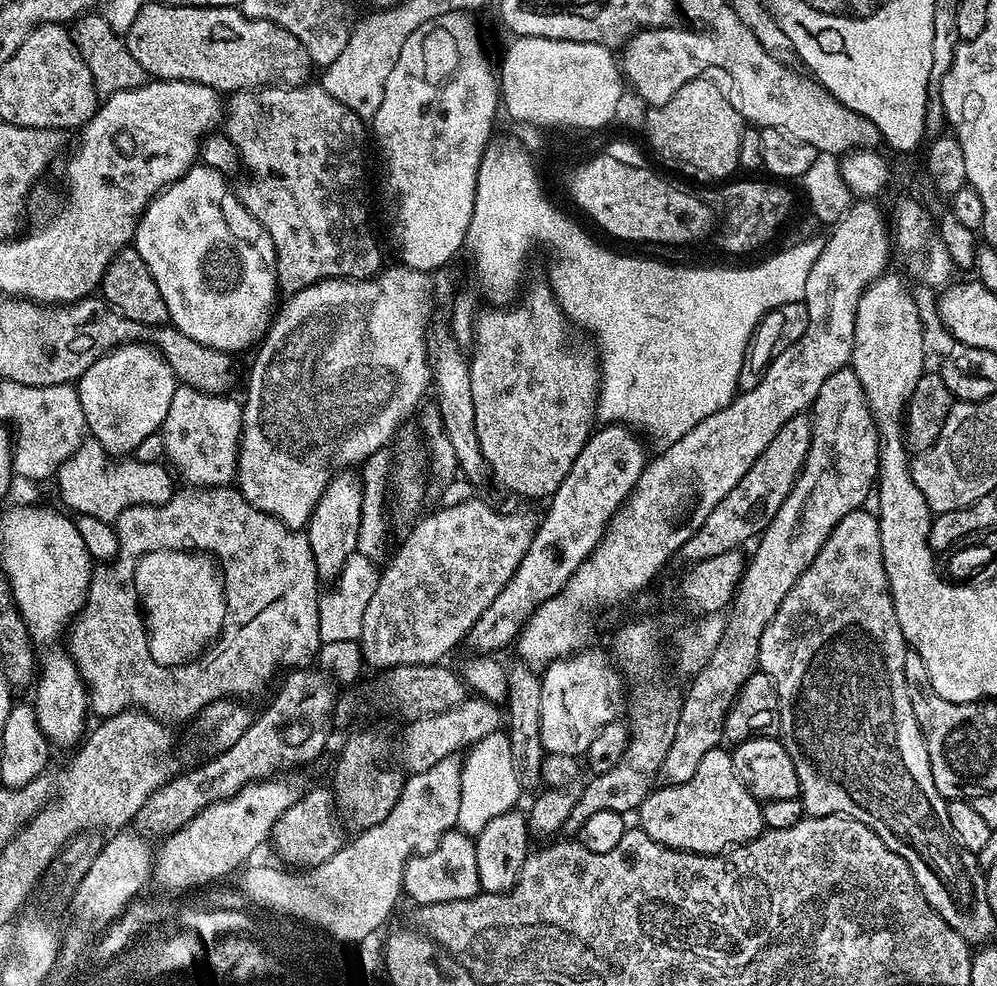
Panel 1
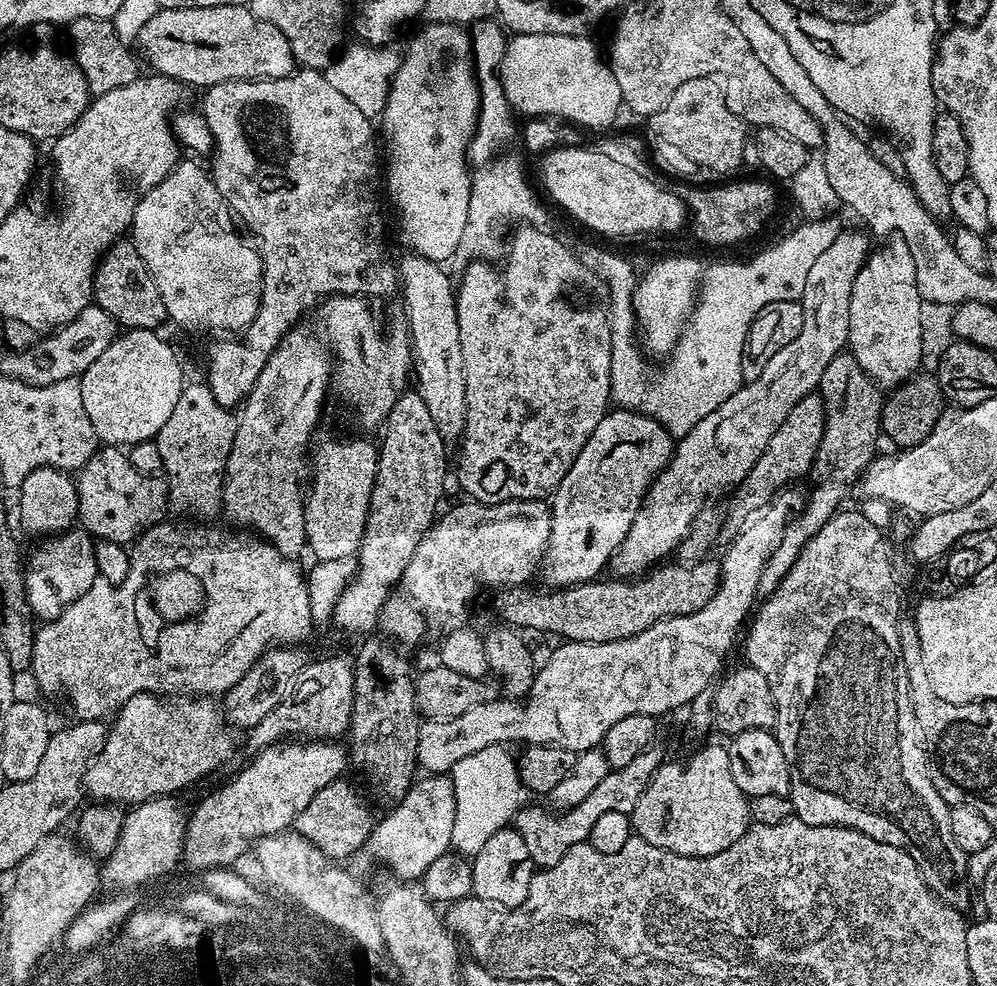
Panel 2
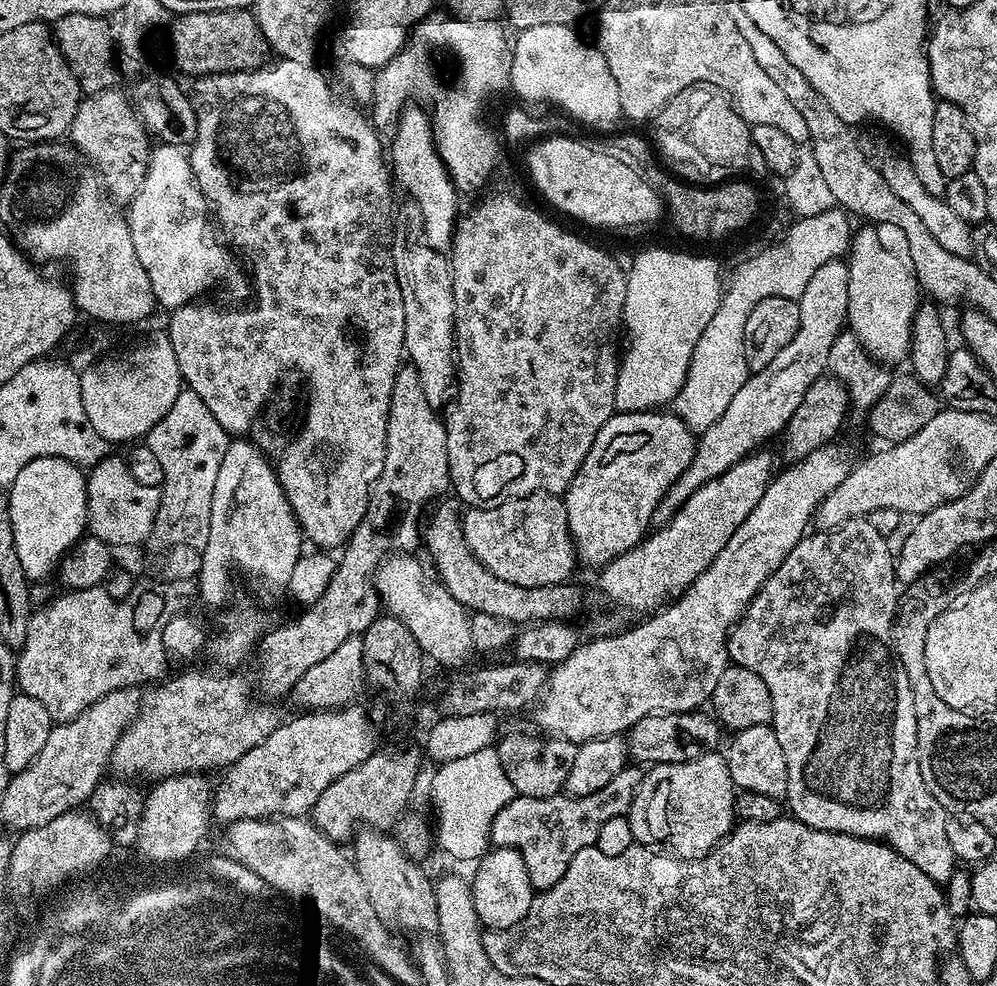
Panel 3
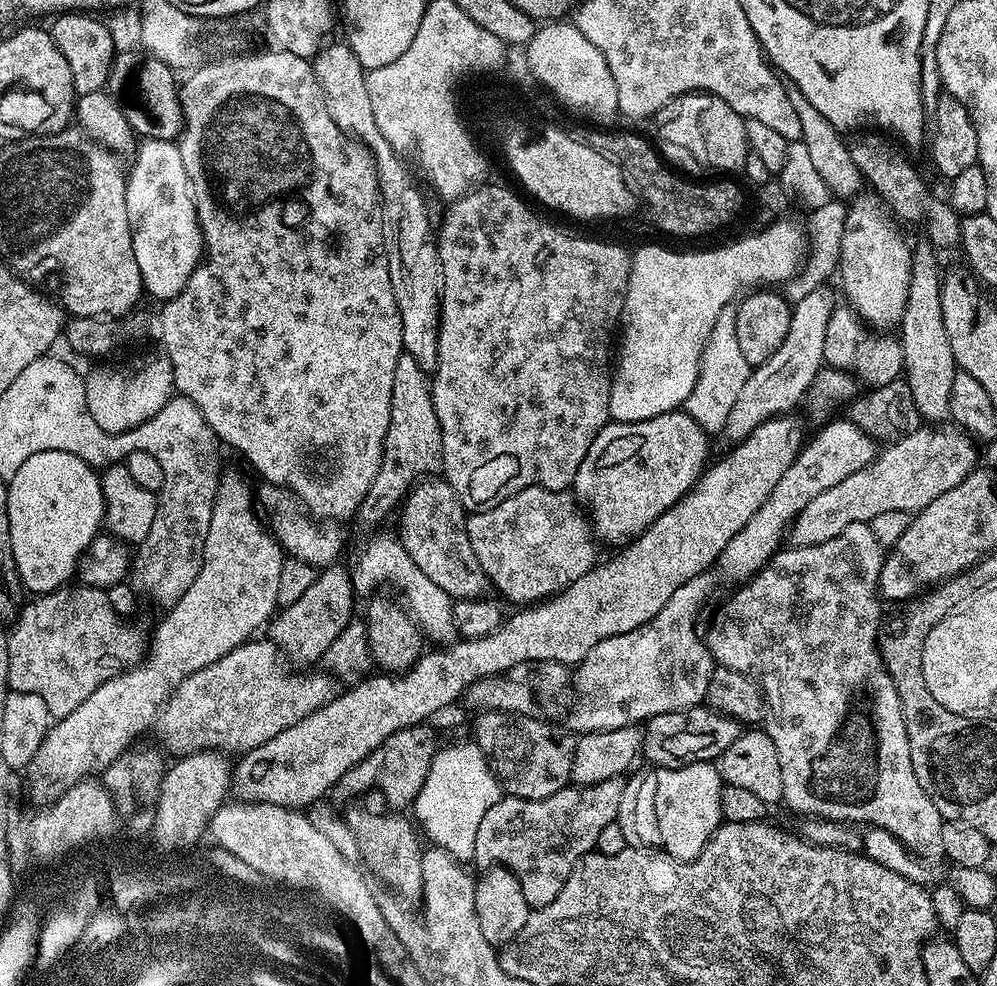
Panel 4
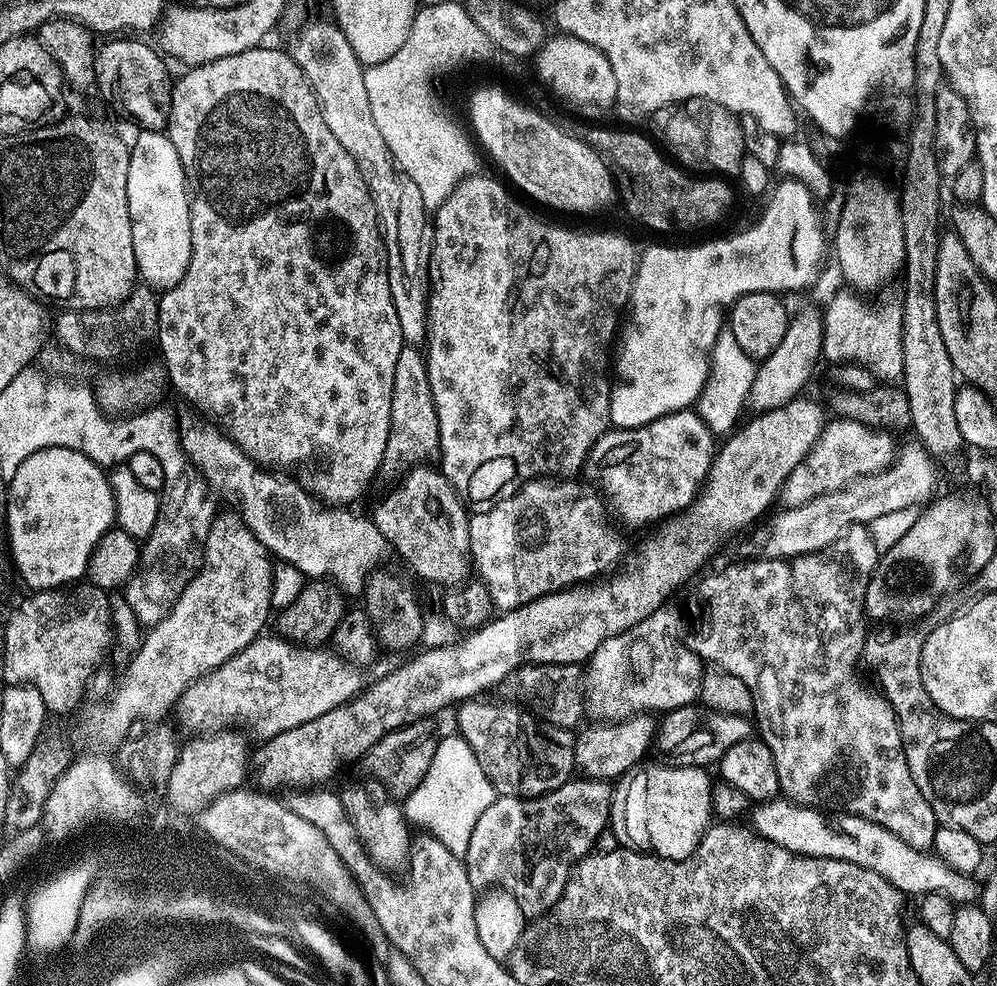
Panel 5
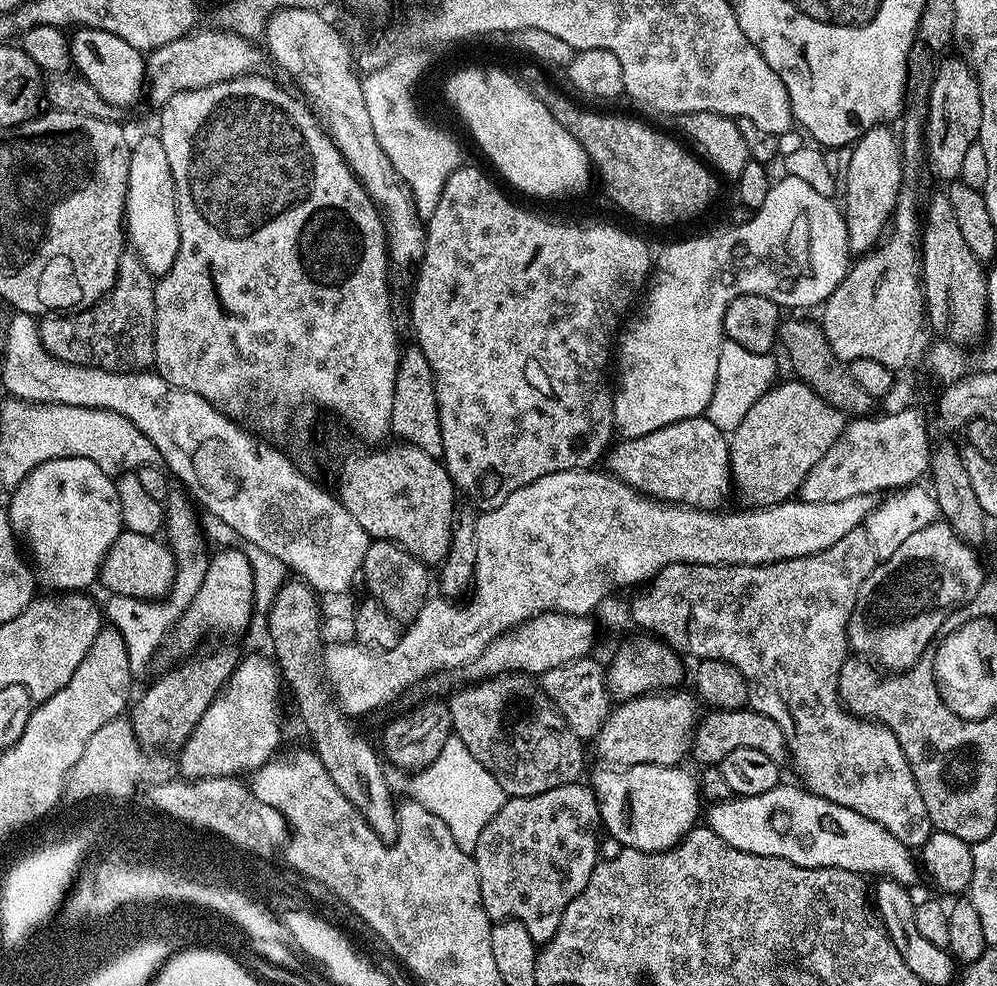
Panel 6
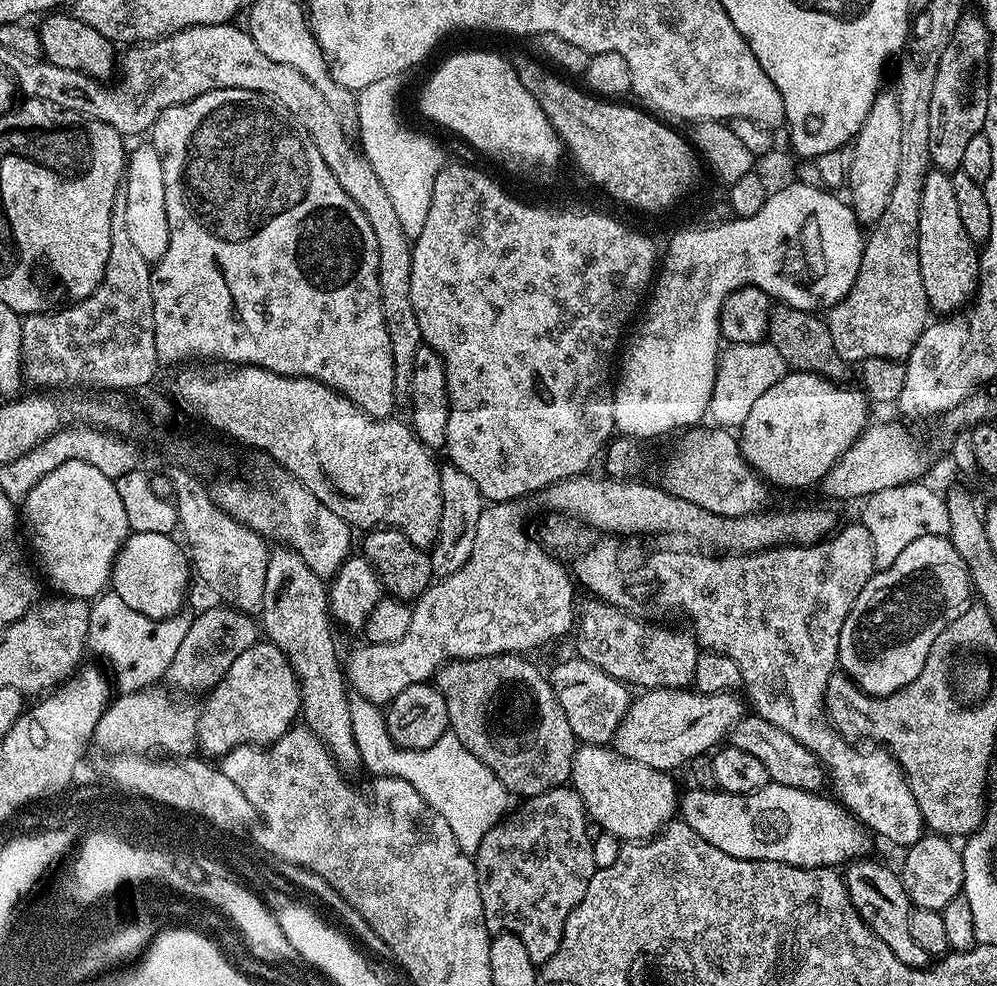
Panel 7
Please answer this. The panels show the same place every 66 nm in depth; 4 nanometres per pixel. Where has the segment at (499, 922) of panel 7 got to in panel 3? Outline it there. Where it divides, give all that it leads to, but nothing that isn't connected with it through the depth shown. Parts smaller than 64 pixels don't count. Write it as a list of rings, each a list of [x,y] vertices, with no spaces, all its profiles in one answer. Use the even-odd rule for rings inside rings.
[[[625,766],[621,772],[610,778],[602,790],[585,796],[561,794],[550,798],[530,798],[513,795],[512,800],[498,814],[492,823],[491,843],[498,848],[517,848],[526,862],[533,889],[543,890],[554,886],[566,866],[578,854],[578,850],[595,845],[602,824],[610,818],[627,817],[630,798],[638,790],[642,779],[639,767]]]

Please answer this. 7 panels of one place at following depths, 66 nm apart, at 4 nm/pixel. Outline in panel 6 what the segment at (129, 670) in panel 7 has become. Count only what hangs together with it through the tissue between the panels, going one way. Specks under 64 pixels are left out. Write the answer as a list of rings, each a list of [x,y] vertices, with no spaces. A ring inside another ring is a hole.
[[[172,490],[168,493],[162,529],[166,543],[172,549],[176,559],[176,573],[174,574],[172,591],[159,602],[135,600],[129,596],[109,595],[107,597],[107,623],[124,640],[129,666],[131,671],[136,674],[147,670],[148,663],[151,662],[152,655],[156,652],[156,647],[167,638],[171,628],[173,631],[179,625],[184,611],[188,609],[190,602],[194,602],[194,594],[198,592],[198,586],[202,586],[202,582],[206,578],[210,556],[209,553],[204,553],[206,539],[201,531],[201,517],[192,509],[192,506],[194,507],[193,501],[183,491],[180,492]]]

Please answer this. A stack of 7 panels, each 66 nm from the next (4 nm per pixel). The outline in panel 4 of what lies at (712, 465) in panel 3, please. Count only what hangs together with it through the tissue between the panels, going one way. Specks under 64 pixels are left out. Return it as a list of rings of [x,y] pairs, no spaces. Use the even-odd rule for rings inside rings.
[[[828,286],[815,288],[792,304],[790,334],[786,334],[786,342],[782,342],[782,346],[774,350],[774,354],[765,364],[751,369],[746,386],[742,386],[742,394],[738,394],[738,402],[734,402],[734,410],[730,410],[723,435],[729,436],[732,442],[745,440],[753,430],[762,426],[762,422],[791,413],[788,411],[796,403],[799,405],[810,391],[814,374],[825,367],[826,328],[830,326],[834,311],[830,289]]]

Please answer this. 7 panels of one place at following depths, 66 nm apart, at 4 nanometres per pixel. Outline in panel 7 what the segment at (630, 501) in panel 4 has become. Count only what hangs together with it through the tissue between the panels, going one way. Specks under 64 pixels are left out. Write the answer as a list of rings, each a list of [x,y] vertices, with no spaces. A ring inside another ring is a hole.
[[[693,426],[679,437],[681,440],[673,446],[660,472],[659,487],[674,498],[686,498],[686,502],[694,502],[694,506],[710,510],[710,514],[715,516],[755,516],[767,509],[769,485],[746,462],[739,439],[727,428],[704,427]]]

